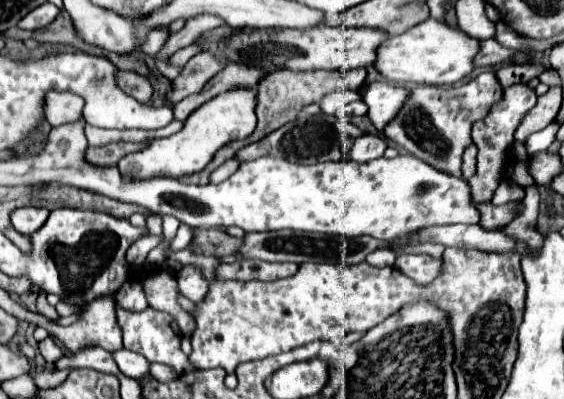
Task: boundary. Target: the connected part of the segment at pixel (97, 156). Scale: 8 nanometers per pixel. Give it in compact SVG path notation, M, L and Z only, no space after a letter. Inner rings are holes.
M118 142L118 144L108 144L102 148L94 148L90 146L86 150L86 158L88 162L96 164L96 166L116 166L116 162L136 150L142 150L146 144L130 144L130 142Z

